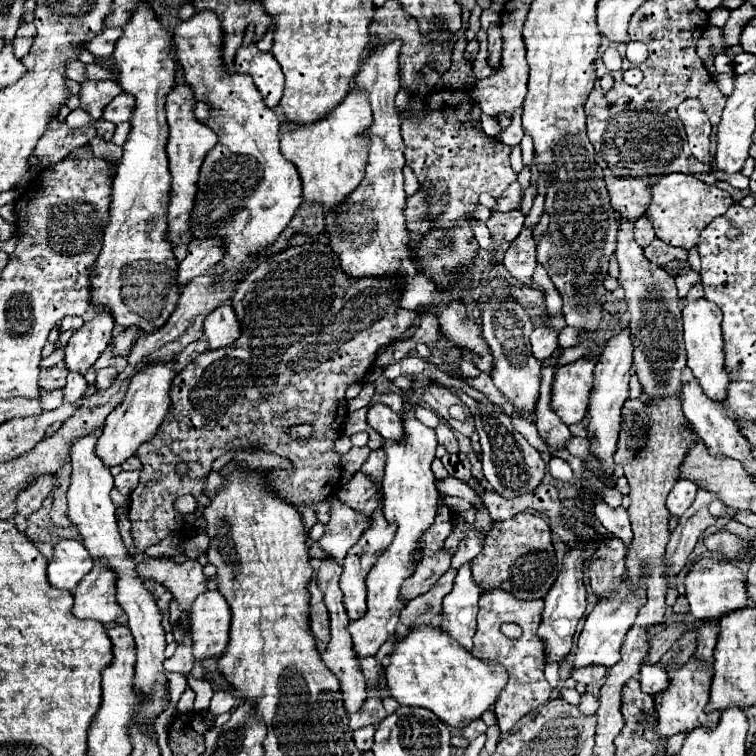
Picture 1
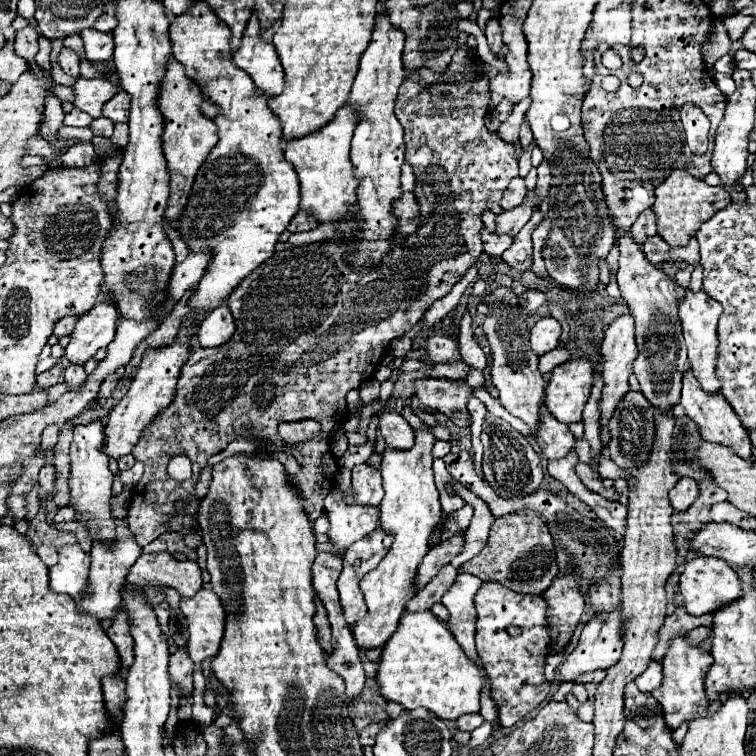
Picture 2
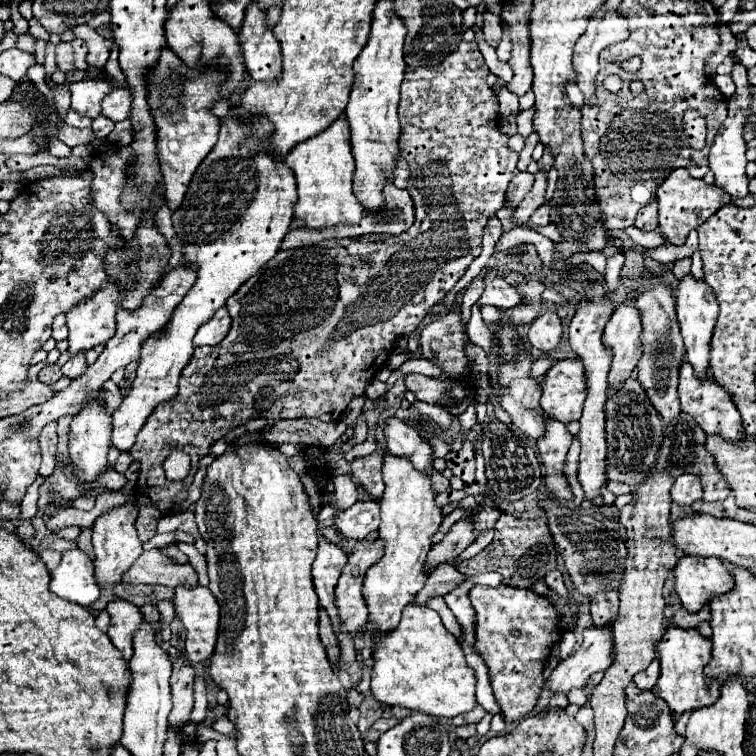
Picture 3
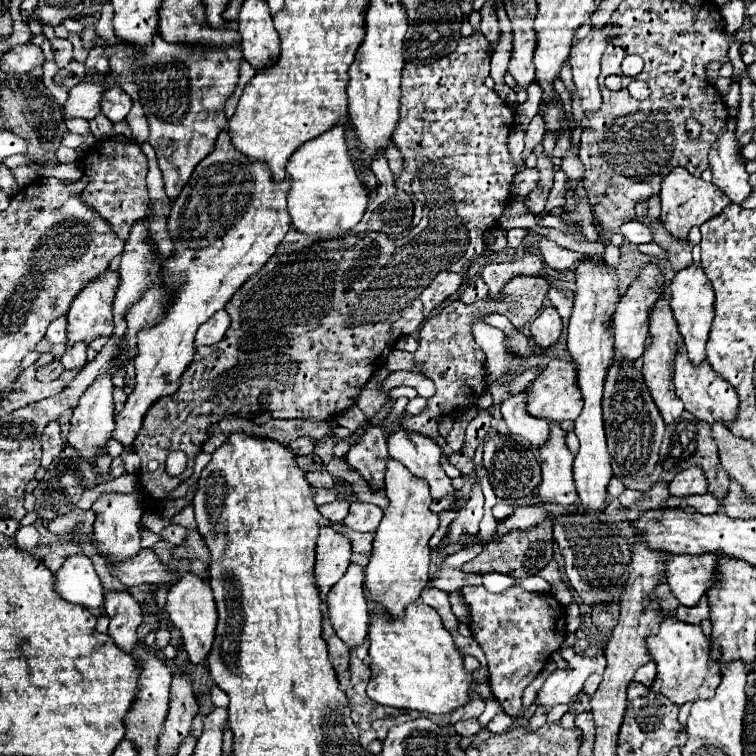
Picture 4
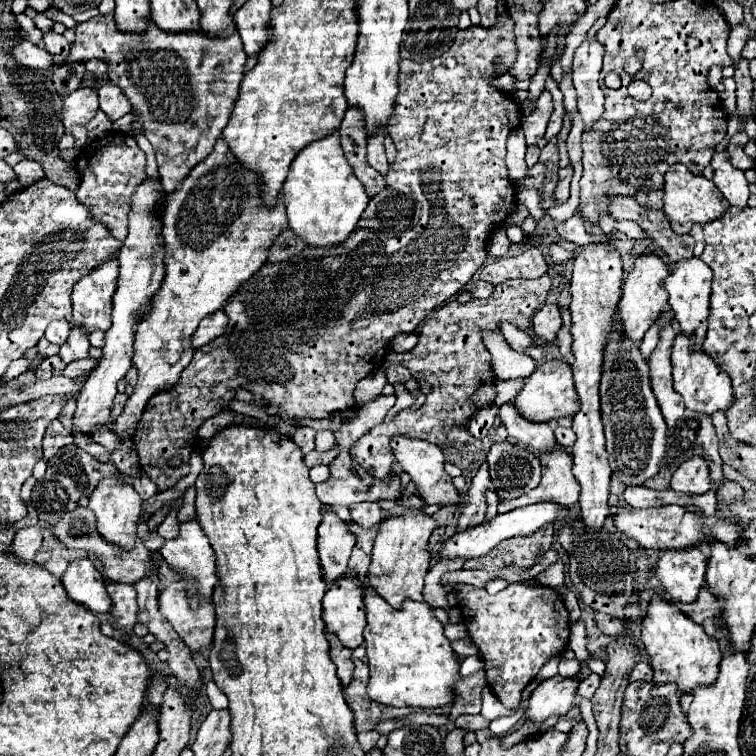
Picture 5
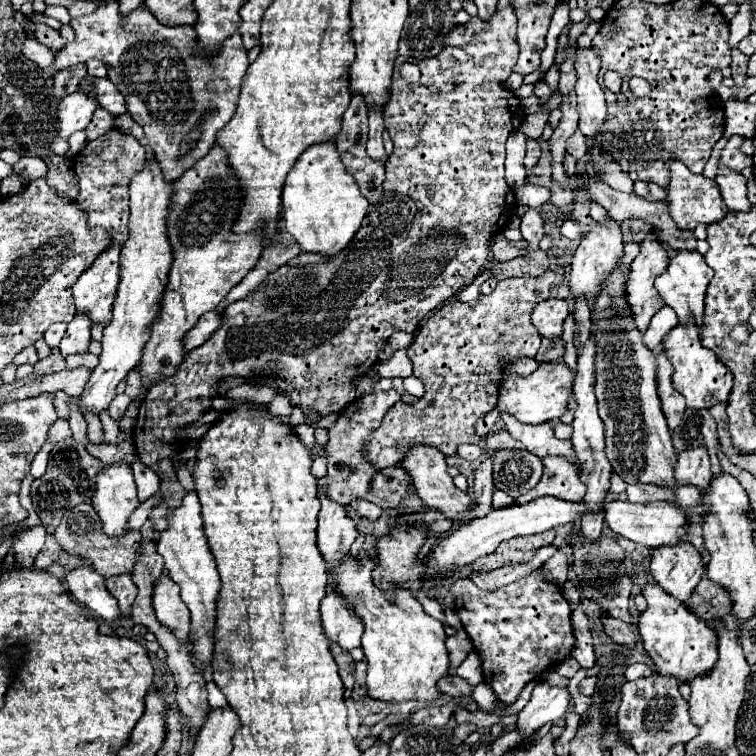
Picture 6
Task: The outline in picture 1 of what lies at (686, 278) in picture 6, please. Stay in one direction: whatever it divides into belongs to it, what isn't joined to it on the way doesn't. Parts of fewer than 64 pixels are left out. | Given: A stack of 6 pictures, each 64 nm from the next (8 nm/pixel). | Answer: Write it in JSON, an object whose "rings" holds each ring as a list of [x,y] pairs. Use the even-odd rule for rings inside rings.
{"rings":[[[694,300],[688,302],[682,310],[682,320],[684,320],[684,342],[686,342],[686,352],[688,352],[688,366],[692,368],[696,380],[700,382],[702,390],[708,394],[712,400],[724,400],[726,398],[726,386],[728,386],[728,376],[724,370],[724,352],[722,352],[722,332],[720,332],[720,322],[722,322],[722,310],[706,300]]]}

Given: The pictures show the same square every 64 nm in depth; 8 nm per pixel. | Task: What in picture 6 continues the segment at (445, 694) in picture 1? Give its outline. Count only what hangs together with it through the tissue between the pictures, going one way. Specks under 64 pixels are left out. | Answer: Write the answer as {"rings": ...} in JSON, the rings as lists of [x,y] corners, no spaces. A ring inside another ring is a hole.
{"rings":[[[346,556],[334,572],[328,572],[334,578],[334,592],[350,600],[354,614],[364,624],[362,650],[368,662],[368,694],[376,700],[402,702],[402,700],[422,700],[432,702],[438,696],[436,682],[448,674],[448,652],[446,652],[446,632],[440,620],[430,618],[420,602],[412,596],[410,590],[394,586],[394,602],[372,582],[372,570],[376,568],[374,560],[358,560]]]}

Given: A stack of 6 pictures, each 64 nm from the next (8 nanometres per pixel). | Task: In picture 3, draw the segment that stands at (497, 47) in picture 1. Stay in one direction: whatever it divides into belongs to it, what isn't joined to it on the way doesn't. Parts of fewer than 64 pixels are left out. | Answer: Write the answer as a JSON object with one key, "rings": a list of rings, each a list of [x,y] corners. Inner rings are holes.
{"rings":[[[484,12],[484,26],[482,26],[482,32],[484,32],[484,38],[490,46],[498,46],[500,42],[500,36],[502,36],[502,26],[500,26],[500,16],[492,14],[492,12]]]}

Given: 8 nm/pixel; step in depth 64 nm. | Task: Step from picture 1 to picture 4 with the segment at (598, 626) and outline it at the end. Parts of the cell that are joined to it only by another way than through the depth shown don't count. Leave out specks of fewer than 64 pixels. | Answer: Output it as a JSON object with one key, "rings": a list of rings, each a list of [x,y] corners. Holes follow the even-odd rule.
{"rings":[[[594,638],[590,642],[592,642],[592,646],[582,654],[576,653],[573,648],[561,649],[561,656],[568,661],[570,666],[568,666],[568,670],[558,668],[554,674],[550,674],[546,678],[546,682],[542,684],[542,688],[536,696],[536,704],[540,708],[546,708],[550,712],[558,704],[570,704],[580,694],[580,690],[590,674],[604,672],[604,668],[606,668],[604,652]]]}

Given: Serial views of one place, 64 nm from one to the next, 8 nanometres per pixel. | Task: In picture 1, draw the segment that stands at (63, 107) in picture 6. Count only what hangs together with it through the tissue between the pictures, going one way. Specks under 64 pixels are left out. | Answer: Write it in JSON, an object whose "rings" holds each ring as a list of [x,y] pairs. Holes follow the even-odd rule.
{"rings":[[[84,80],[80,84],[80,108],[86,110],[92,120],[102,118],[102,110],[122,92],[114,80]]]}

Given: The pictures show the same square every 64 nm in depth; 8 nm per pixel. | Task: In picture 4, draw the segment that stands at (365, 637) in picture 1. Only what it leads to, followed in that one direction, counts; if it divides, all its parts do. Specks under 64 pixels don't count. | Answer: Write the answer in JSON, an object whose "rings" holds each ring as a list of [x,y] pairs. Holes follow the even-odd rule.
{"rings":[[[390,460],[386,466],[386,496],[390,498],[390,506],[384,510],[384,518],[376,530],[374,538],[374,550],[370,554],[370,564],[366,566],[366,588],[372,602],[382,604],[382,608],[392,616],[402,616],[404,608],[420,598],[422,588],[430,580],[430,536],[438,528],[438,514],[430,512],[430,492],[428,484],[416,476],[410,476],[406,466],[402,466],[398,460]]]}

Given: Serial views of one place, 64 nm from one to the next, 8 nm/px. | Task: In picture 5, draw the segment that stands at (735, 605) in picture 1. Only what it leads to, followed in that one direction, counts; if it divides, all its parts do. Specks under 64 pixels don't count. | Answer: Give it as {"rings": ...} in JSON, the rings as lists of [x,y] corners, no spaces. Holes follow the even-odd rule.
{"rings":[[[682,548],[682,552],[662,552],[654,576],[676,602],[694,602],[704,584],[708,556],[698,548]]]}

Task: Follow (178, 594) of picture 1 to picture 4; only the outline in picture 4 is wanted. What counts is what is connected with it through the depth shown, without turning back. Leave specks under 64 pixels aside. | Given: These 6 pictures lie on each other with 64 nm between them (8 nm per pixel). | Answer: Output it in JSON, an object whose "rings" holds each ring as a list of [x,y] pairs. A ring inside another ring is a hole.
{"rings":[[[144,548],[138,556],[130,560],[118,560],[118,564],[110,564],[110,572],[124,584],[124,586],[138,586],[138,584],[174,584],[176,576],[168,572],[158,560],[158,556]]]}

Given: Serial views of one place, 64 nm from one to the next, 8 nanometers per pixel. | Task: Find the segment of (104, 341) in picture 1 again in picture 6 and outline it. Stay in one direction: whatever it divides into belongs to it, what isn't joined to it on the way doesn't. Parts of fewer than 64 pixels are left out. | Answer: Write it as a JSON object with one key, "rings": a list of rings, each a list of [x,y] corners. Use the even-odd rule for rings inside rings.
{"rings":[[[110,244],[72,286],[78,312],[86,312],[94,324],[102,322],[106,326],[110,322],[112,302],[120,284],[120,248]]]}

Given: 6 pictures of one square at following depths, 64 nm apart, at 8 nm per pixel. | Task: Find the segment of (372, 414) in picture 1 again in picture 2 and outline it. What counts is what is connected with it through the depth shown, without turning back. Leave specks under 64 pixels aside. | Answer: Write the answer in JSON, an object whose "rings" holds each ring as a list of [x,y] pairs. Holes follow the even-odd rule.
{"rings":[[[380,410],[378,418],[380,418],[378,428],[390,448],[394,448],[394,450],[410,450],[412,448],[414,430],[398,412]]]}

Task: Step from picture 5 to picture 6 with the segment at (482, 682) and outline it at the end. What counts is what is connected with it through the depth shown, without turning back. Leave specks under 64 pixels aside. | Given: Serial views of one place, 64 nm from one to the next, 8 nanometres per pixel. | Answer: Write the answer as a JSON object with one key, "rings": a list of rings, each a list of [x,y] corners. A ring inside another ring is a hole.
{"rings":[[[448,674],[448,676],[442,676],[438,680],[438,690],[444,692],[444,694],[450,694],[452,698],[464,698],[464,696],[472,696],[472,686],[462,680],[460,676],[454,676],[454,674]]]}

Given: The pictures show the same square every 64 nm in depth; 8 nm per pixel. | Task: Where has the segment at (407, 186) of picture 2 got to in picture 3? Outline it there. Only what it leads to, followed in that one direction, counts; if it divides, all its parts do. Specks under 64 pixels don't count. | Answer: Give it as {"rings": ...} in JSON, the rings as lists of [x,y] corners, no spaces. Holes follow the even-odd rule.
{"rings":[[[400,156],[400,158],[396,160],[396,166],[394,166],[394,184],[396,184],[398,188],[406,188],[408,176],[410,176],[408,164],[406,164],[406,160]]]}

